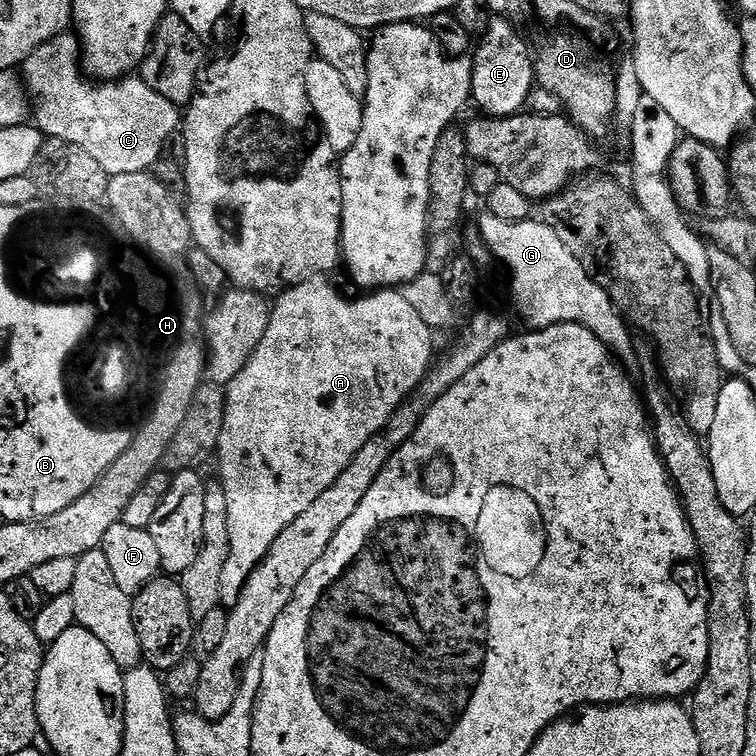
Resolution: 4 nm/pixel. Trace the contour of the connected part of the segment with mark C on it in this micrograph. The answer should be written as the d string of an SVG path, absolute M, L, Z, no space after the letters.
M71 31L38 46L38 50L34 50L34 54L24 60L22 75L24 84L28 87L28 98L32 101L35 127L45 137L63 140L66 144L86 150L86 154L95 158L98 166L102 166L102 170L106 170L109 177L149 171L165 155L164 147L167 146L168 139L175 132L177 135L182 124L181 109L162 98L162 94L158 94L150 86L146 86L142 79L125 78L119 82L104 82L99 86L93 83L82 67L80 41Z

